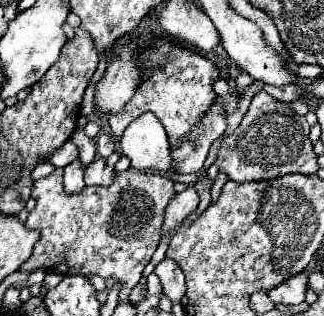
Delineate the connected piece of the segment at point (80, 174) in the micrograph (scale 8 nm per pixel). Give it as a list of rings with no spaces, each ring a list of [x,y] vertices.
[[[78,158],[64,168],[64,190],[68,190],[66,194],[80,194],[84,190],[84,168]]]

